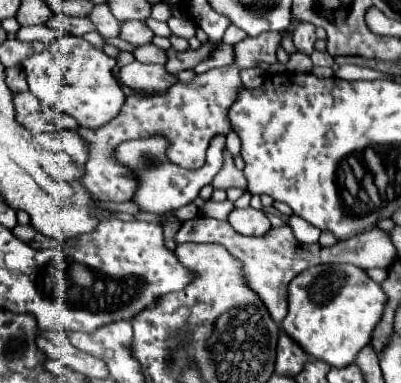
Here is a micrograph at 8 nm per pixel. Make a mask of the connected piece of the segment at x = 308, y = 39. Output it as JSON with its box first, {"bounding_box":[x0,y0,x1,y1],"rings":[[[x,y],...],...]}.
{"bounding_box":[293,22,315,54],"rings":[[[297,22],[295,30],[293,30],[293,42],[295,42],[295,48],[301,50],[301,52],[307,52],[311,54],[313,52],[313,44],[315,44],[315,26],[309,24],[309,22]]]}

